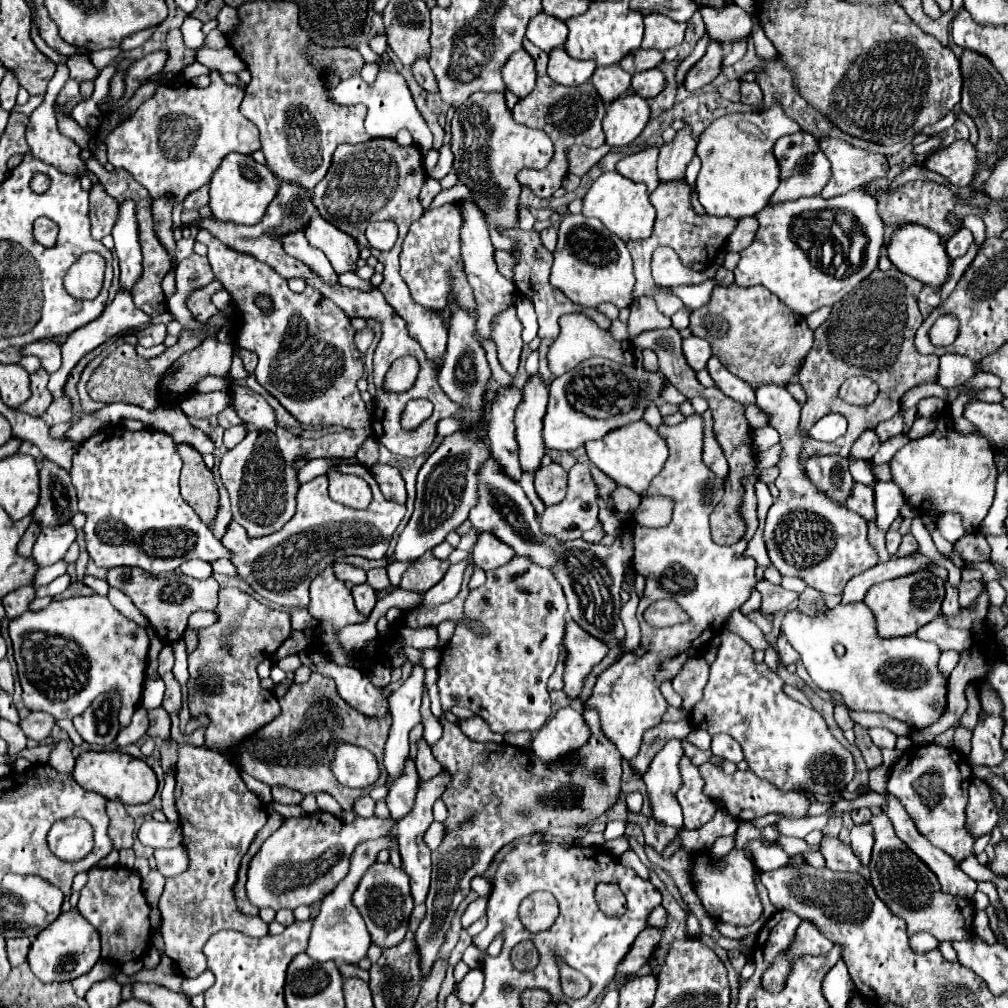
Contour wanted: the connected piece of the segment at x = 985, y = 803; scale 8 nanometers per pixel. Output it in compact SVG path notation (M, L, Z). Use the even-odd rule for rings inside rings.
M973 779L969 787L969 807L965 807L967 815L967 827L969 833L977 839L989 833L997 821L999 815L995 813L995 805L991 805L991 789L985 781Z

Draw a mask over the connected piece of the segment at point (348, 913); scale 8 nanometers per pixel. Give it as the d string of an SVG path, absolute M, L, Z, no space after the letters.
M377 839L377 841L367 841L363 845L359 845L359 849L355 849L353 857L351 857L351 871L349 875L331 891L331 895L327 895L323 899L319 917L313 923L313 931L311 931L311 939L309 939L309 947L307 947L307 955L319 963L323 961L335 961L337 965L341 963L359 963L365 955L367 949L371 945L371 937L369 931L365 927L365 921L361 917L361 913L357 911L357 907L351 901L353 891L357 889L359 879L363 877L363 873L367 871L367 867L371 863L375 863L375 857L381 849L387 849L389 841Z

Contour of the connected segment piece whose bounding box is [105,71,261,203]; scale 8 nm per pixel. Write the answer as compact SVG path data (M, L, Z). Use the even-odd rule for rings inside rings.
M211 71L211 85L207 89L197 89L193 85L161 85L157 93L135 111L133 117L119 123L117 129L113 129L111 135L105 137L109 163L113 163L113 167L129 171L137 183L147 187L153 199L163 197L163 193L175 193L181 203L191 191L197 191L199 187L209 183L211 175L225 155L253 155L261 147L257 127L239 111L241 101L243 91L235 85L225 83L217 71Z

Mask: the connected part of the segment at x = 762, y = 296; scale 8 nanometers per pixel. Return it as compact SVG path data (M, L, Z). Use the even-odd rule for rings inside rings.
M717 285L711 299L703 307L691 311L691 333L707 339L713 347L713 355L753 389L767 383L789 385L813 347L813 331L807 327L805 317L793 313L763 285Z

